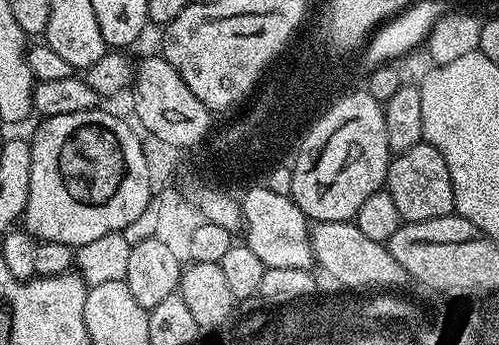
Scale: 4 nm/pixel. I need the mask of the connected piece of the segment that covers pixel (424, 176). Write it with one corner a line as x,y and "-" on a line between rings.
421,143
410,147
410,151
395,154
388,162
388,179
386,191
398,207
401,222
422,223
426,219
442,219
453,216
454,187
446,159
434,146

